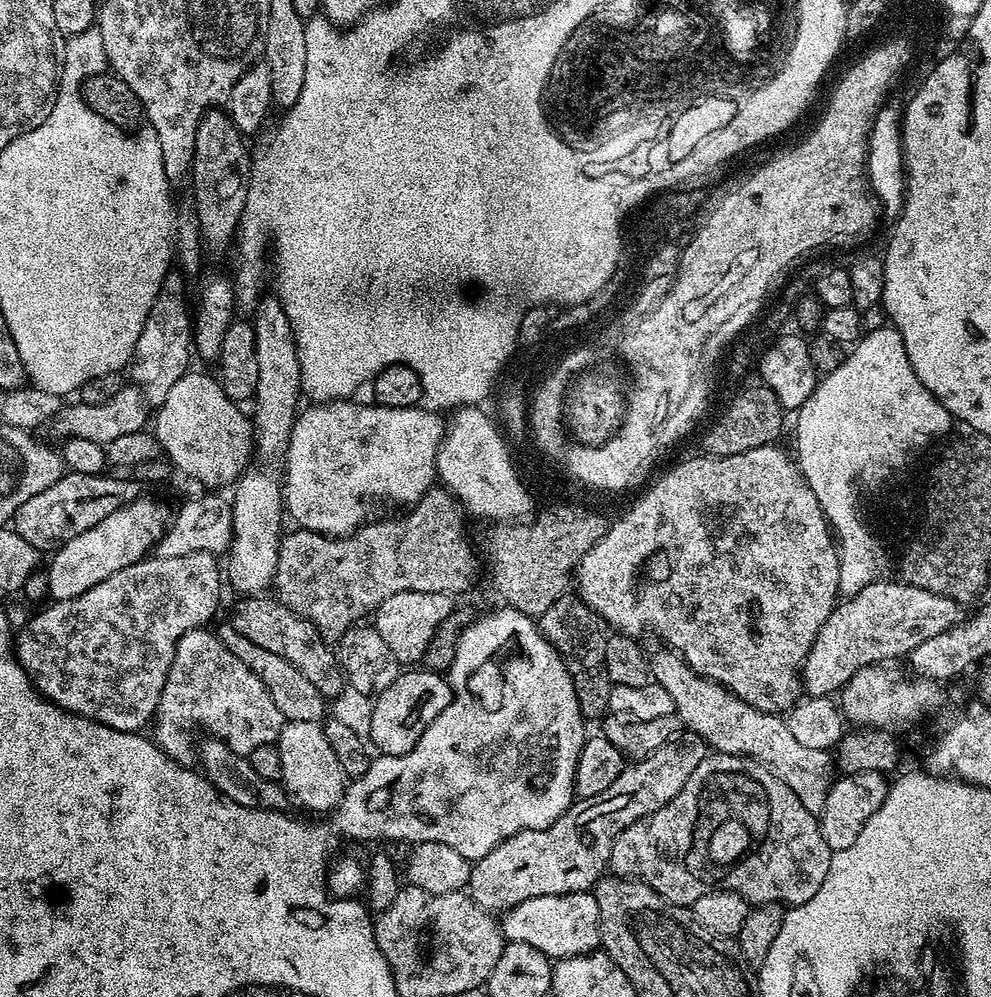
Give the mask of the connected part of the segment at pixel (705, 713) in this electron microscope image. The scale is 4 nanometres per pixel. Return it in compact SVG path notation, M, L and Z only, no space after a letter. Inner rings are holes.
M671 650L663 651L651 653L650 676L655 683L663 686L666 694L670 694L670 698L674 698L675 715L680 717L685 729L693 736L701 736L708 744L709 749L735 756L747 756L749 760L756 760L763 764L795 794L796 801L800 803L801 809L805 813L819 814L826 806L826 796L834 783L834 775L832 776L832 772L834 773L833 753L810 750L810 746L802 746L802 742L794 739L794 733L791 732L788 721L783 715L759 712L746 702L742 702L727 688L717 684L715 680L707 680L705 676L697 674L684 661L680 653Z

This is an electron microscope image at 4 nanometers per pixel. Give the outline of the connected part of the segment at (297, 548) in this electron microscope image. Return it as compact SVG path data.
M433 486L407 512L409 513L402 517L401 520L384 520L381 524L371 524L371 522L368 522L357 528L355 532L349 532L346 536L323 536L321 532L306 532L303 530L292 530L296 532L290 533L289 536L288 533L281 535L280 553L278 554L276 575L274 577L274 589L276 588L276 592L274 592L275 599L288 607L296 616L301 616L301 618L313 624L325 642L338 642L349 628L353 627L357 622L363 621L360 619L363 618L364 612L368 612L368 614L375 613L377 606L386 598L390 598L390 594L414 592L446 594L453 598L459 597L458 594L464 593L471 586L474 576L472 550L469 544L464 542L465 513L462 511L459 501L446 488Z

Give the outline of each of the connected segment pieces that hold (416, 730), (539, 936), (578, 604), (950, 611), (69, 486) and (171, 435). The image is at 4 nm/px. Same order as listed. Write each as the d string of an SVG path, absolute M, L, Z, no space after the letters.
M404 670L386 690L375 697L370 718L370 734L367 739L376 743L376 752L381 756L401 756L409 752L422 738L426 726L446 710L454 698L447 679L441 673L427 670Z
M591 891L571 892L561 896L546 894L545 896L526 898L526 902L518 902L518 906L507 909L503 913L502 931L505 941L526 942L526 946L534 946L534 950L542 950L542 954L556 960L561 960L567 956L585 956L587 952L597 951L601 947L600 911L596 897Z
M565 594L539 616L538 627L549 644L556 647L556 653L562 658L562 662L570 674L581 717L603 717L608 712L610 690L613 684L608 680L604 665L608 636L606 635L606 625L600 619L600 615L575 595Z
M877 578L870 586L866 586L862 590L858 590L858 594L841 599L836 607L832 609L830 618L826 618L826 622L822 626L822 630L818 630L818 638L814 638L814 646L810 650L810 654L806 658L802 669L802 688L808 696L826 696L829 698L835 697L844 687L854 678L854 674L858 674L858 670L862 670L871 664L882 664L885 662L896 662L899 656L907 657L915 648L922 646L922 642L926 642L926 638L934 638L934 634L942 634L946 630L950 630L955 624L961 623L962 605L954 602L945 596L934 594L930 590L922 590L913 584L906 584L899 579L893 578Z
M71 471L61 475L60 479L55 480L49 488L34 494L34 498L30 498L21 506L18 519L14 524L15 531L19 532L22 538L26 538L26 542L30 542L30 546L34 546L37 550L44 550L44 548L52 550L70 538L98 526L102 518L114 514L114 510L128 503L138 492L137 485L131 479L130 481L115 480L108 475Z
M189 370L184 373L174 386L170 386L170 394L161 402L154 412L154 435L160 443L163 455L172 463L173 469L200 484L205 484L208 490L224 490L235 485L245 468L249 467L254 456L254 437L252 435L252 422L246 415L243 407L237 401L231 400L224 393L219 379L215 375L207 376L204 372Z

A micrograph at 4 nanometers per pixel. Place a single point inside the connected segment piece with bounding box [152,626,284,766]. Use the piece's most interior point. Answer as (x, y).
(204, 685)

